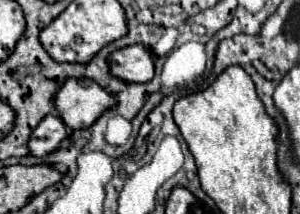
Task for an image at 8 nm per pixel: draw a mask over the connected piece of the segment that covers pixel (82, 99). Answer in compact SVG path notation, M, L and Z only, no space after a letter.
M68 79L54 97L56 111L70 129L86 129L116 105L112 93L92 79Z

